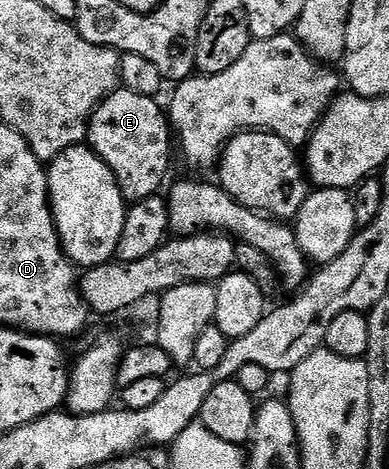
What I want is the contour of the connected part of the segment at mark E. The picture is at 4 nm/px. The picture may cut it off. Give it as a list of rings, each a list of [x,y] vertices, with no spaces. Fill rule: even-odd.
[[[119,88],[109,94],[90,117],[88,145],[97,152],[100,160],[112,168],[127,203],[133,204],[159,193],[162,181],[170,170],[172,127],[165,109],[148,96]]]

